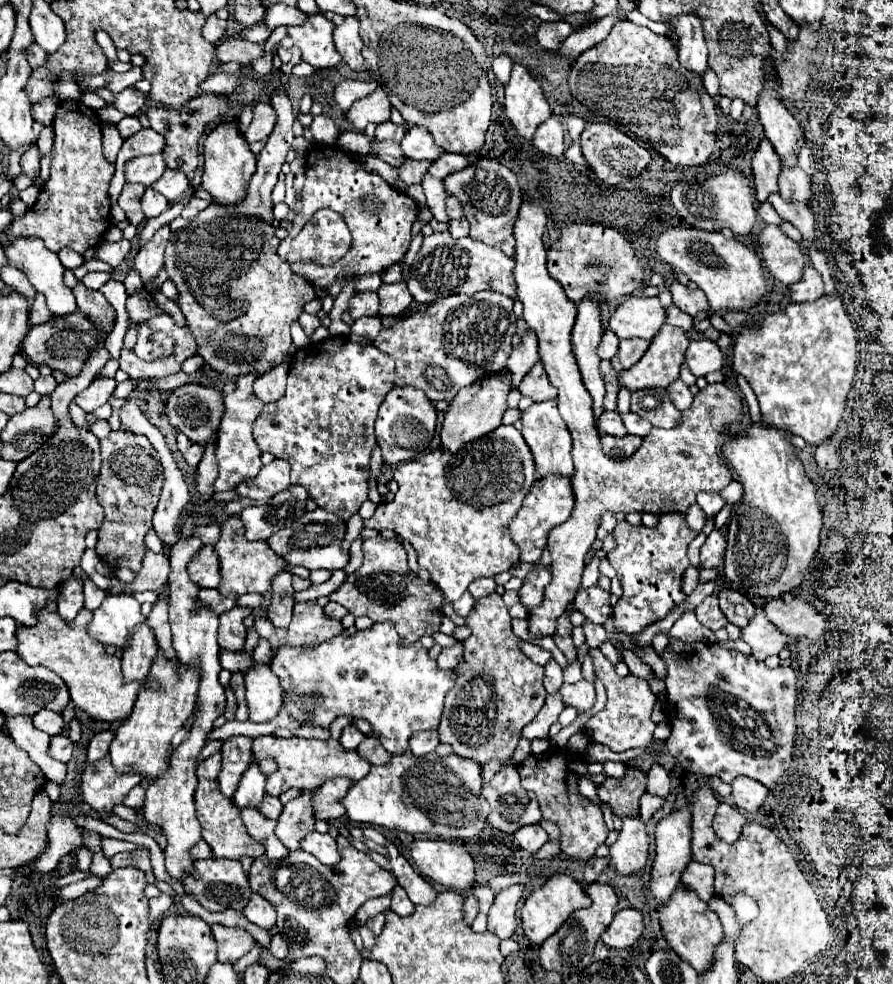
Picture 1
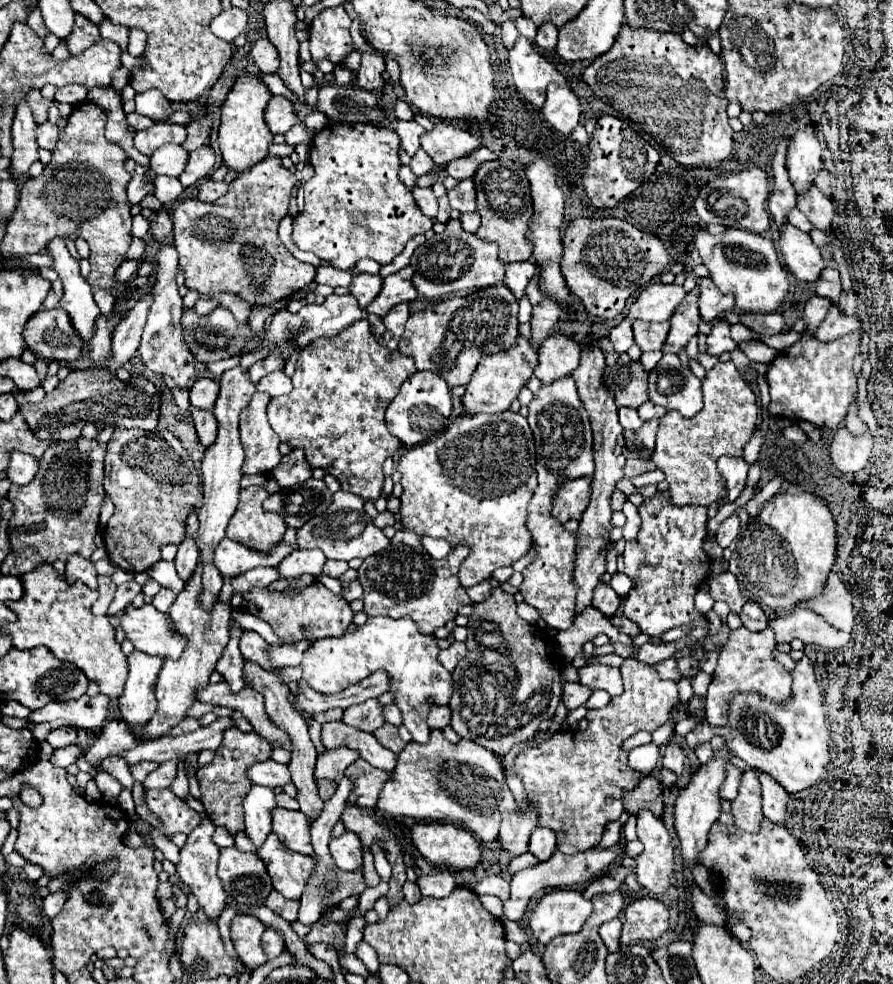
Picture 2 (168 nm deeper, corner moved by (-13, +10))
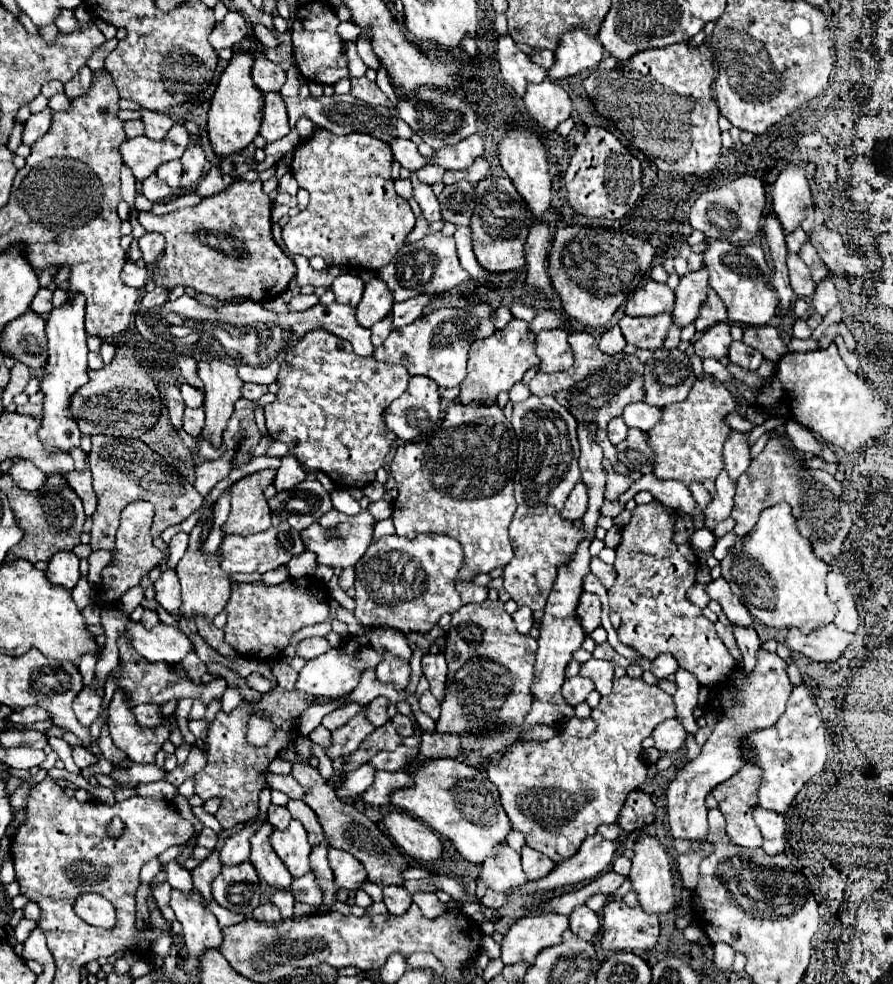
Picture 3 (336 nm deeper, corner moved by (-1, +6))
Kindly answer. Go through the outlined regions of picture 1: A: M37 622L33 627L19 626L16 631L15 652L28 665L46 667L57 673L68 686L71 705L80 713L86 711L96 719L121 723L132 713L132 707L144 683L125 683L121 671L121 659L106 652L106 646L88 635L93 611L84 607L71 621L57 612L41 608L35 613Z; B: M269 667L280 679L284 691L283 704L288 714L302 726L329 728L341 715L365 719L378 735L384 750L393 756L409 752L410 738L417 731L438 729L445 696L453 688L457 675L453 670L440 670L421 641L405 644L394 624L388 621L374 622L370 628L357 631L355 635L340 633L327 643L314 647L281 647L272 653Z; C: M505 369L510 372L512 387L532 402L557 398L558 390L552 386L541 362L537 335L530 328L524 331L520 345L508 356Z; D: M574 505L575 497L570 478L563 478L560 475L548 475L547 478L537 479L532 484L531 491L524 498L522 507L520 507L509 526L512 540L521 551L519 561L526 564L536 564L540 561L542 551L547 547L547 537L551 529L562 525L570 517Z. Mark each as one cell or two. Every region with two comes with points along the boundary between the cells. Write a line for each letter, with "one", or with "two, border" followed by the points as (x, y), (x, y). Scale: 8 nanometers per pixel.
A: one
B: one
C: two, border (540, 361), (538, 360), (523, 375), (517, 387)
D: one

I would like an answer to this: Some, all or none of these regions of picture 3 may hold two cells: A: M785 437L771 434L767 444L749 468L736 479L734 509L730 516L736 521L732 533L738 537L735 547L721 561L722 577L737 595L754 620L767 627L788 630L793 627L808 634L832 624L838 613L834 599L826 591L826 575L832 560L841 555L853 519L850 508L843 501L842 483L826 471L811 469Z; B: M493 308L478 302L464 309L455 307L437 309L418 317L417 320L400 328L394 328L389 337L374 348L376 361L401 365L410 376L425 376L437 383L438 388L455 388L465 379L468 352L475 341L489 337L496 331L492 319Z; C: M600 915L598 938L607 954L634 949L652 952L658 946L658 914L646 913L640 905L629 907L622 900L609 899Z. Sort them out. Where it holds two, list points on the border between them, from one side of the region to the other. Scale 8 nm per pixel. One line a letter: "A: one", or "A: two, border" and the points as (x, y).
A: two, border (738, 540), (750, 531), (765, 508), (783, 501), (790, 507), (798, 532), (828, 565)
B: one
C: one

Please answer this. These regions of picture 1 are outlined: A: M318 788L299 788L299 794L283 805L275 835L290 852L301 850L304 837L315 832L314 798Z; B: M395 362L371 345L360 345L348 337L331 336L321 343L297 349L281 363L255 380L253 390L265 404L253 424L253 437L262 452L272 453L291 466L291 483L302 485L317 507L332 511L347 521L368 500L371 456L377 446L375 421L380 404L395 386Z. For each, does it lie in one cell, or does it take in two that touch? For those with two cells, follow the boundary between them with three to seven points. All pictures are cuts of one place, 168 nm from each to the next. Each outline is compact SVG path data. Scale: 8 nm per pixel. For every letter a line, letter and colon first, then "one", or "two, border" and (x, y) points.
A: one
B: two, border (290, 357), (283, 394), (280, 398), (265, 404)

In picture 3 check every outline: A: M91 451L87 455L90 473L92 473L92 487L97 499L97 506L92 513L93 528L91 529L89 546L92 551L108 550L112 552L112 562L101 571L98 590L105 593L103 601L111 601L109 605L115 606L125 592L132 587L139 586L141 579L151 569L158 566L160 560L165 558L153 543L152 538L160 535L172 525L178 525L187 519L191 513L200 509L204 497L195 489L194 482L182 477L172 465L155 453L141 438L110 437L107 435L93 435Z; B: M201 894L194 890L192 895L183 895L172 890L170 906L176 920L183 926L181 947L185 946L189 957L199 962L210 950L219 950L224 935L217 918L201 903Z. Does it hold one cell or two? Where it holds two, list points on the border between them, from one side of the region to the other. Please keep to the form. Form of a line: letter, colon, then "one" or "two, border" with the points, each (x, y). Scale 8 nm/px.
A: two, border (152, 537), (149, 527), (153, 506), (146, 500), (132, 500), (120, 511), (112, 551)
B: one

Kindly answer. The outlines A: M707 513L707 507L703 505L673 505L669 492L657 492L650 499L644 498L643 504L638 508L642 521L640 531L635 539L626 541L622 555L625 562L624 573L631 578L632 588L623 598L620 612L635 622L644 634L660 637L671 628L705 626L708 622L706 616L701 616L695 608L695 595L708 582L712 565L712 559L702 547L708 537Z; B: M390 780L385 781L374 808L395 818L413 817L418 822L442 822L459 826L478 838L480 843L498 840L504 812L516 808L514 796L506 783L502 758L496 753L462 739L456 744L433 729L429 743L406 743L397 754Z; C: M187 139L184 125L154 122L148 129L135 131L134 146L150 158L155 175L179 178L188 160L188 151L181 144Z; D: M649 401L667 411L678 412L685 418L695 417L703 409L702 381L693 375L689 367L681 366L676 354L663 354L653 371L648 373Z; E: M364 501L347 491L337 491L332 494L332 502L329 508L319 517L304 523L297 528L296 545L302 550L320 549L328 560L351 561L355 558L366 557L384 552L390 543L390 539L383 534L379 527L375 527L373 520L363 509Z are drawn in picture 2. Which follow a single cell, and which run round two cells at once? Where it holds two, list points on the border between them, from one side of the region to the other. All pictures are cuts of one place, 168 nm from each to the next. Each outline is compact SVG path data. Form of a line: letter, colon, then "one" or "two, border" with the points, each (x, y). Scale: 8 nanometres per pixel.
A: one
B: one
C: two, border (180, 145), (173, 143), (163, 144), (150, 157)
D: one
E: one

